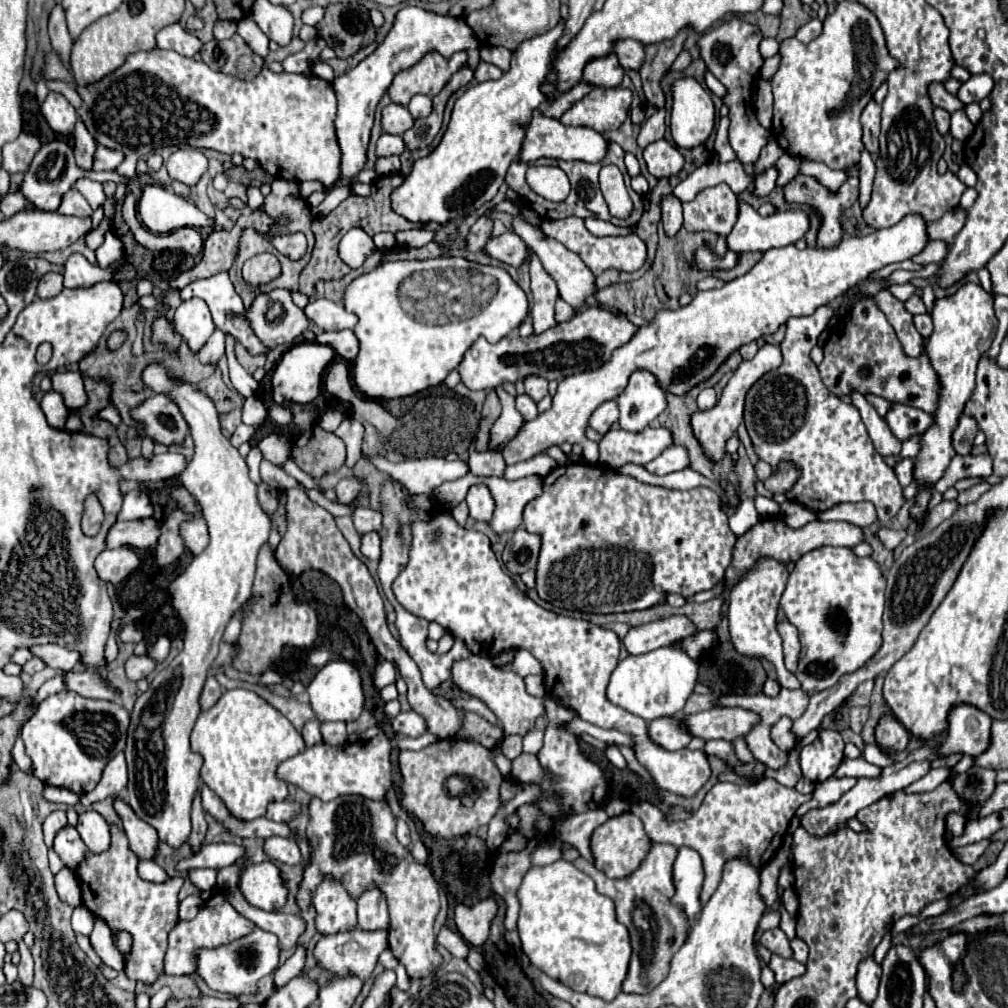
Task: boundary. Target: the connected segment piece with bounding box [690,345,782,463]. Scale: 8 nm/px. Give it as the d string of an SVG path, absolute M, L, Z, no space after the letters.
M764 345L756 355L754 359L750 361L742 361L740 367L734 371L734 375L730 377L730 381L726 383L718 403L708 409L708 411L694 411L692 417L690 417L690 427L694 431L694 437L698 439L698 443L702 445L704 449L704 455L710 459L710 461L722 461L724 455L726 455L726 441L736 433L738 425L742 423L742 411L744 411L744 397L748 393L748 389L764 375L768 373L770 369L776 369L778 365L782 363L782 355L780 355L780 347L778 345Z

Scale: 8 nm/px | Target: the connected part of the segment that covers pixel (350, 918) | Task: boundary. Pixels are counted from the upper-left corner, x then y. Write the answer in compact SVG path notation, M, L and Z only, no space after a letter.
M324 879L312 899L316 909L316 931L322 935L344 933L356 927L356 901L348 897L338 881Z

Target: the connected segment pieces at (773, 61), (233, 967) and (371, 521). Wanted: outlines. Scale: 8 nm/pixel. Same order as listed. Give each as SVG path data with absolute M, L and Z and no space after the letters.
M774 55L774 57L766 59L764 65L762 65L762 69L760 69L760 77L764 77L766 81L770 81L776 75L778 67L780 67L780 55Z
M254 929L250 935L230 943L222 945L218 949L202 949L198 951L198 975L206 981L206 985L220 993L230 995L256 995L258 993L258 981L264 975L270 975L278 965L278 939L272 933L266 933L262 929Z
M358 507L354 513L354 525L358 529L358 533L366 533L366 531L380 531L382 529L382 515L378 511L370 511L366 507Z

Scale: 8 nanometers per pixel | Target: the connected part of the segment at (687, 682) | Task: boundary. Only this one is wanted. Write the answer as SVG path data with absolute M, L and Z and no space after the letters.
M660 647L644 655L628 655L612 673L608 685L608 701L642 717L644 721L654 721L658 717L680 715L686 699L694 691L698 677L698 663L690 659L684 651L676 647Z

